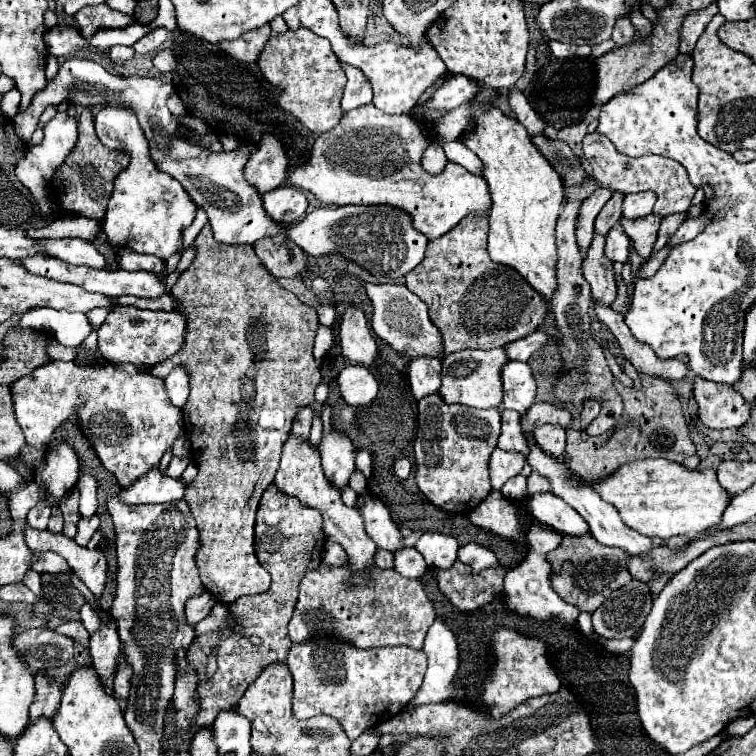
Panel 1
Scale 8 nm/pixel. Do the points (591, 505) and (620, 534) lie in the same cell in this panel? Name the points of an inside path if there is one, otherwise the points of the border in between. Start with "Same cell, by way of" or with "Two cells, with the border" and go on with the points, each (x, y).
Same cell, by way of (610, 530)

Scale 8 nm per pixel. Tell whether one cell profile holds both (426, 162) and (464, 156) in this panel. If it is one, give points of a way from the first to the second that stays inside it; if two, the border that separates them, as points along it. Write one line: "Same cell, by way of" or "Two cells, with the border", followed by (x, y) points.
Two cells, with the border (442, 145), (448, 162)

